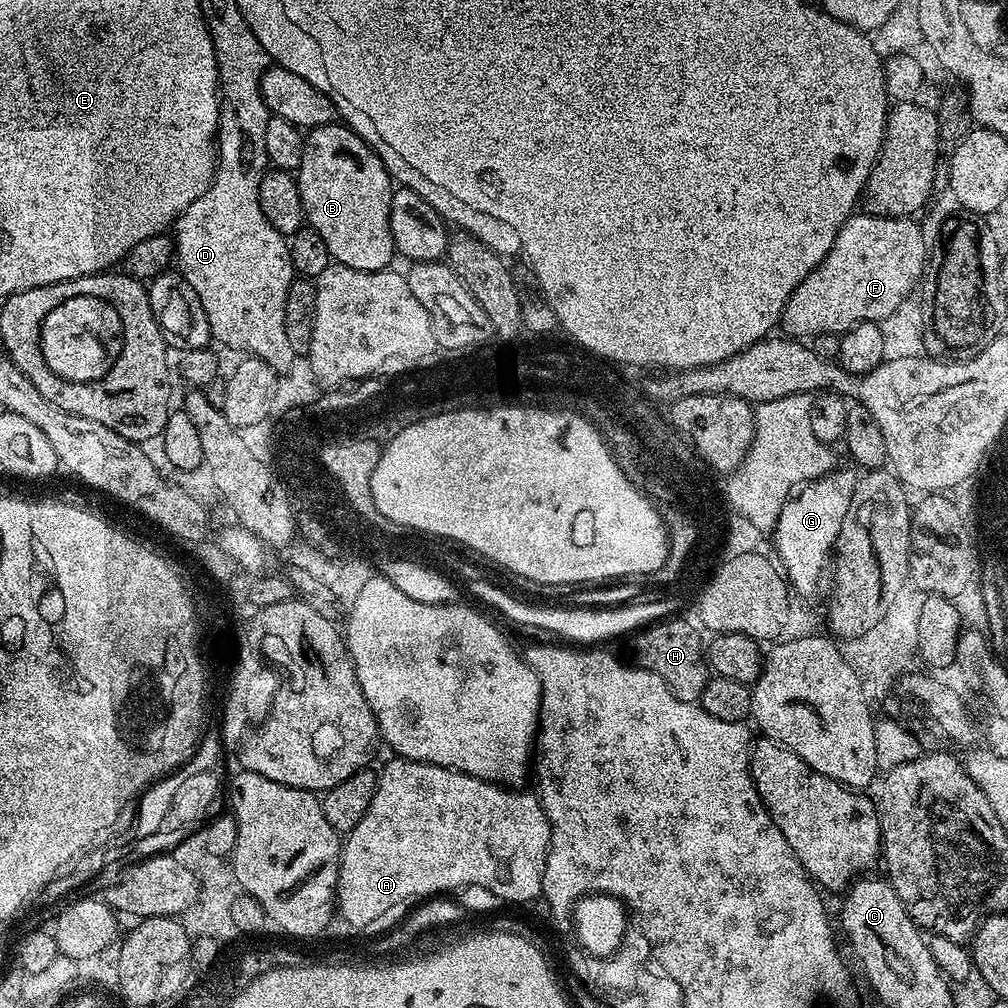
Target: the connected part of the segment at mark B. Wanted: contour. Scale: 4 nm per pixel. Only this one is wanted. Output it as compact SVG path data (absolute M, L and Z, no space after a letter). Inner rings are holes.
M340 122L313 128L305 135L302 162L294 173L302 194L304 219L326 242L329 257L354 270L382 272L397 255L390 234L394 181L373 148Z

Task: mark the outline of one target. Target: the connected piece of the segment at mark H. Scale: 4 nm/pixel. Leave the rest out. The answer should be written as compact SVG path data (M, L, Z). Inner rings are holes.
M653 622L639 629L634 639L636 641L632 644L631 659L635 667L658 674L658 678L662 678L662 682L670 686L674 698L682 702L695 704L701 699L710 679L710 669L706 659L706 649L697 643L696 635L693 635L688 627L684 627L684 624L658 625Z

